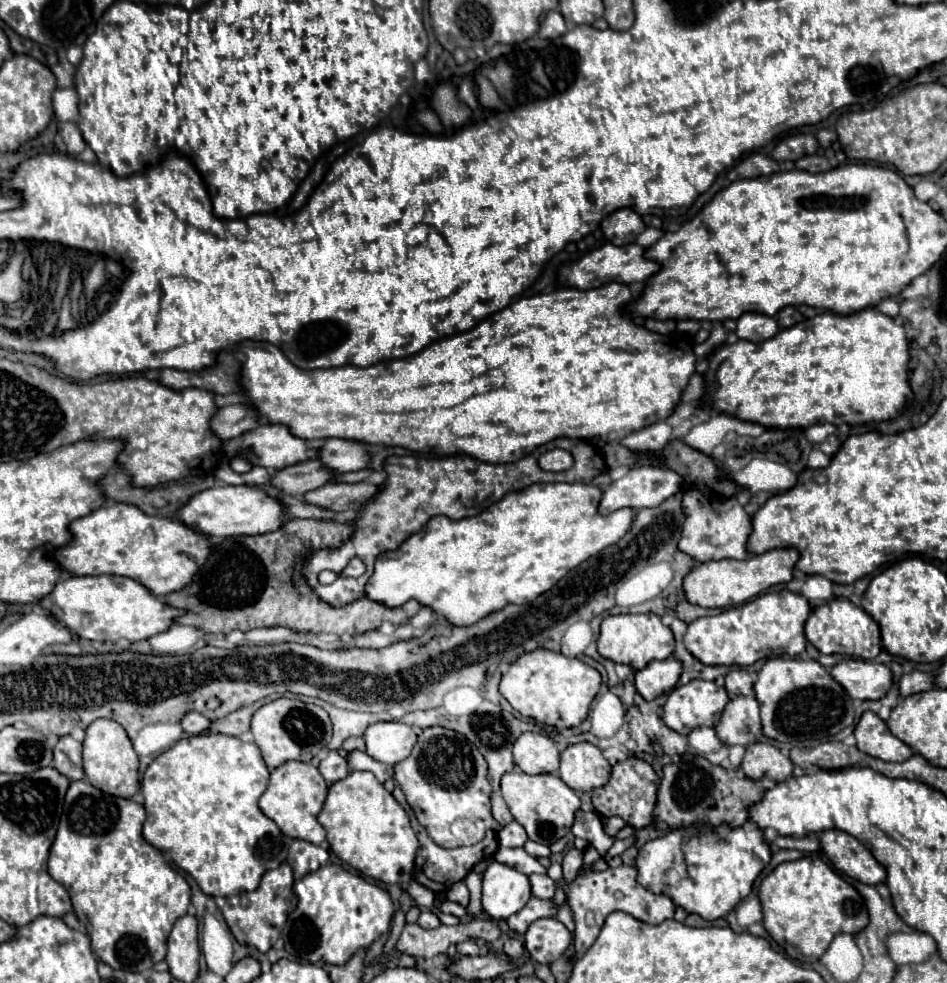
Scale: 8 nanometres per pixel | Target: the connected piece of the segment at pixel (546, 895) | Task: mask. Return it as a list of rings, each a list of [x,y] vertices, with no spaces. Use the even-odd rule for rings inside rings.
[[[530,875],[530,885],[532,885],[532,893],[538,899],[552,899],[554,897],[556,883],[548,875]]]

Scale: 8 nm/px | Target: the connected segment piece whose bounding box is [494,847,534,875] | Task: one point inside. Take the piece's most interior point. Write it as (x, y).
(518, 858)

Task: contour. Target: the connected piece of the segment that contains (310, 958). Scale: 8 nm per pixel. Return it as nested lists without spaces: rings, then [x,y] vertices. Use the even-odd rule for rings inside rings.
[[[324,865],[318,871],[304,875],[300,881],[294,883],[294,891],[298,895],[296,909],[288,915],[288,941],[286,951],[296,955],[308,963],[332,963],[344,965],[358,949],[368,949],[380,935],[390,929],[390,921],[394,915],[394,905],[386,889],[368,883],[362,875],[344,869],[342,865]]]

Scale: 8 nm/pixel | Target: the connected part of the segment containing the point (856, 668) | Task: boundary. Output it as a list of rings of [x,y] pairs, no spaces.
[[[844,659],[830,669],[830,675],[852,699],[882,699],[892,685],[892,671],[874,661]]]

